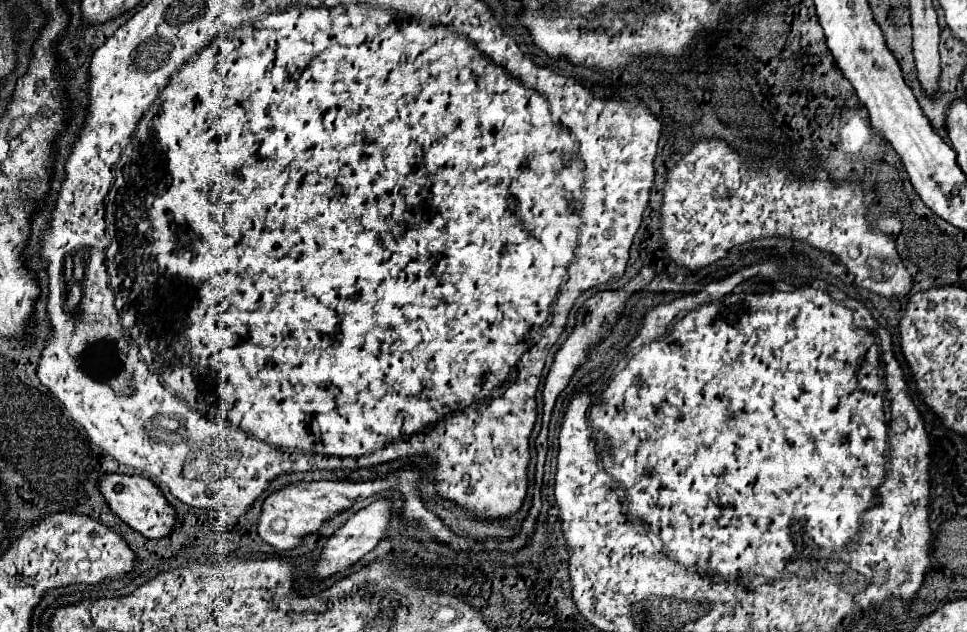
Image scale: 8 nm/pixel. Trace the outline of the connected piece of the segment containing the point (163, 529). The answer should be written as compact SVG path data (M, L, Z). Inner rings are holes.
M104 475L100 481L100 491L106 497L110 509L128 523L134 531L142 533L146 539L168 537L176 527L176 511L166 501L164 493L146 477L138 475Z

